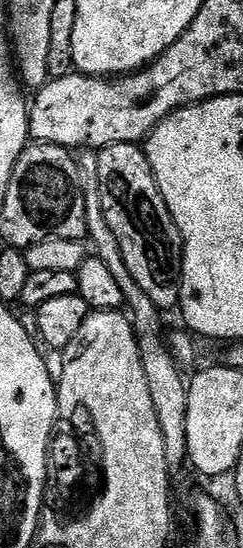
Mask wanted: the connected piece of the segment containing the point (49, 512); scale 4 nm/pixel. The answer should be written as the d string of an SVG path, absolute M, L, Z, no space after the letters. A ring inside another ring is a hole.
M57 411L53 436L49 438L49 468L41 497L40 514L48 518L82 514L88 511L90 505L102 500L108 487L109 470L105 464L105 455L93 455L93 451L81 443L81 431L73 431L73 423L65 419L65 411Z

